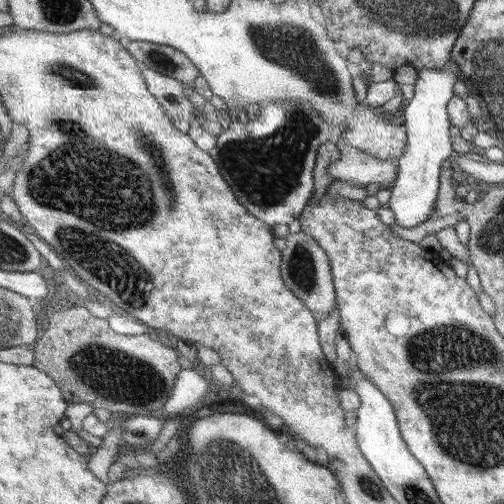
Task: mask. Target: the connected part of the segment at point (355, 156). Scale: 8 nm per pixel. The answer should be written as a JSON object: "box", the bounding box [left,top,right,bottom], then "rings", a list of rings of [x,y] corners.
{"box":[328,135,397,187],"rings":[[[342,135],[336,142],[340,152],[337,162],[328,166],[329,174],[334,180],[353,182],[365,186],[379,183],[383,187],[391,184],[396,177],[397,166],[393,160],[379,160],[344,143]]]}

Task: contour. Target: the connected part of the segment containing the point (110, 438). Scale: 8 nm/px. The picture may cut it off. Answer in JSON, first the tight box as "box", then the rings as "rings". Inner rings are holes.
{"box":[89,428,123,486],"rings":[[[122,428],[108,434],[101,447],[94,450],[94,453],[89,457],[89,469],[107,486],[112,484],[109,480],[109,468],[118,458],[117,450],[122,445],[121,438],[123,438]]]}

